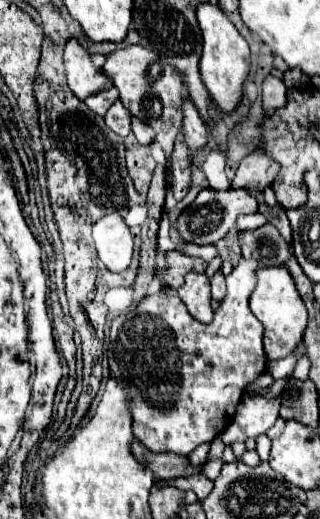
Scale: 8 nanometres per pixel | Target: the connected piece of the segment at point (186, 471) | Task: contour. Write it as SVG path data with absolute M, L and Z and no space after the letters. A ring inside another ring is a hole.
M138 438L132 440L132 454L134 458L148 466L154 472L156 480L168 480L168 478L180 478L180 476L190 476L190 474L198 474L202 468L192 468L188 464L188 458L178 456L178 454L154 454L150 450L146 450L146 446L142 446L142 442L138 442Z

